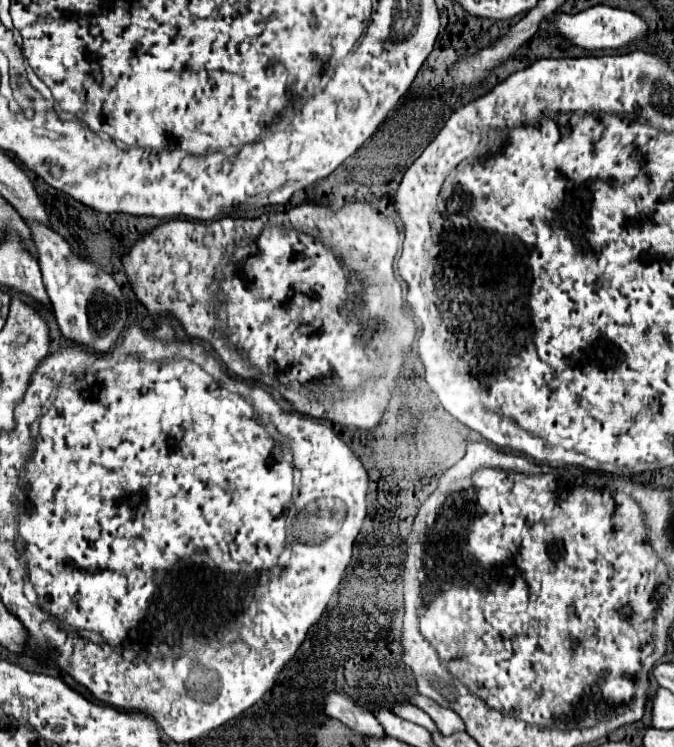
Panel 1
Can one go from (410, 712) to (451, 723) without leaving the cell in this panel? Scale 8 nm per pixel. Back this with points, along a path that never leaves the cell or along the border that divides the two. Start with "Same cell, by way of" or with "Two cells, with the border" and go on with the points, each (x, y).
Two cells, with the border (409, 702), (422, 709), (432, 719), (437, 730)

